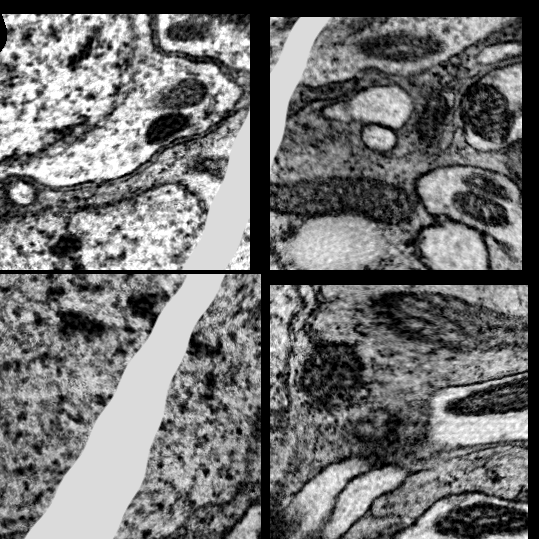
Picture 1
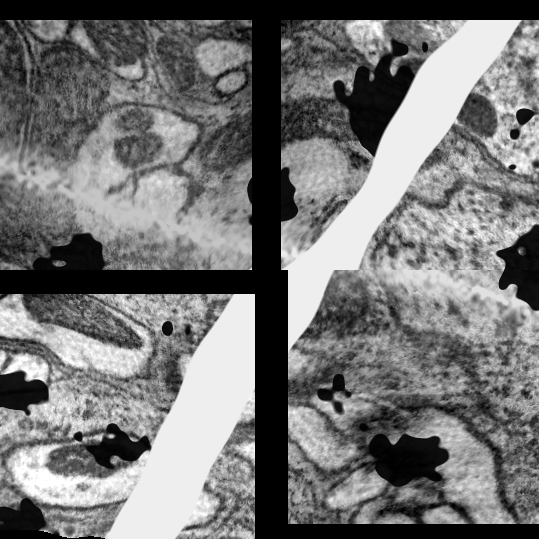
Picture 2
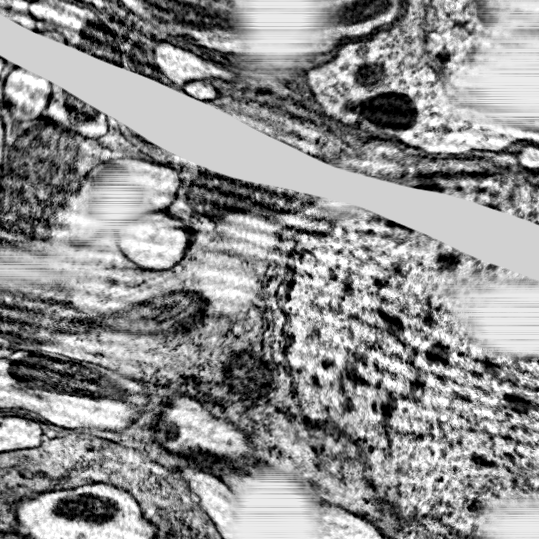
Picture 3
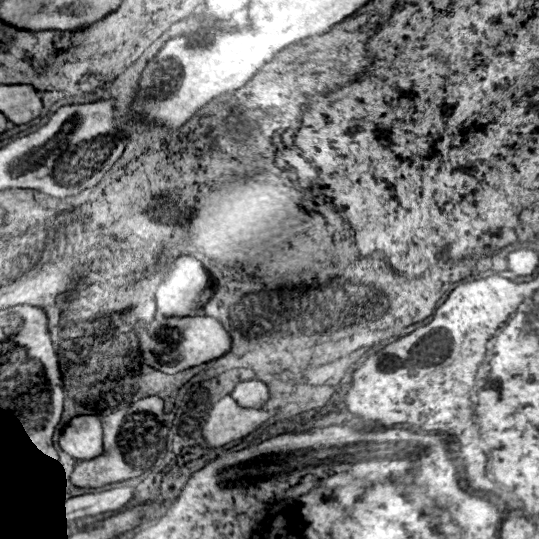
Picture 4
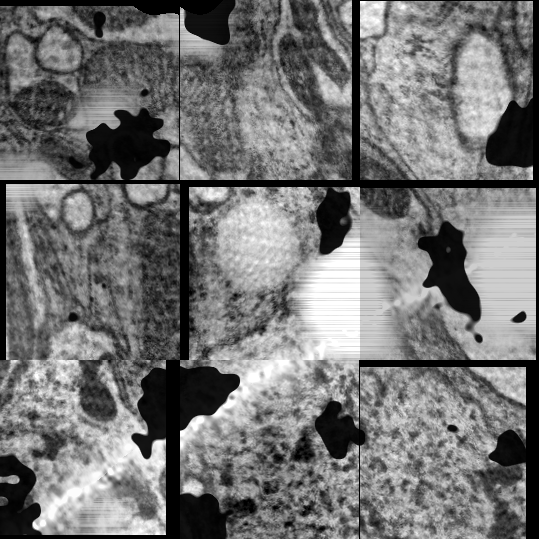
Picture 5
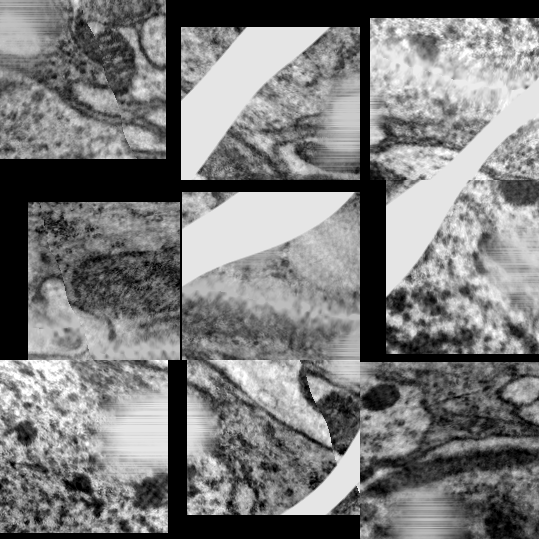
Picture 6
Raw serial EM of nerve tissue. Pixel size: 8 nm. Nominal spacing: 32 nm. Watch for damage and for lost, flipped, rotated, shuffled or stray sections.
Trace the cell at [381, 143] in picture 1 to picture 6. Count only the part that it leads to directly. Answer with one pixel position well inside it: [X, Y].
[523, 390]

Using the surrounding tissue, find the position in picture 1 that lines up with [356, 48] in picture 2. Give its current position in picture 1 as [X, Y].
[233, 107]

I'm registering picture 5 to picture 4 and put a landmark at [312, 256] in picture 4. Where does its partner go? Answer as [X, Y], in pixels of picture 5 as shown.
[214, 301]

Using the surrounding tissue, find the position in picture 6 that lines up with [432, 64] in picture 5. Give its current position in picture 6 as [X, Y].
[296, 71]

